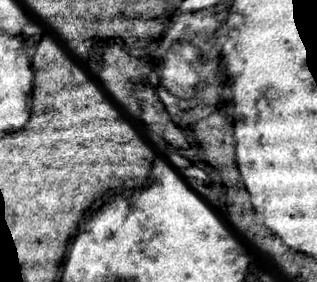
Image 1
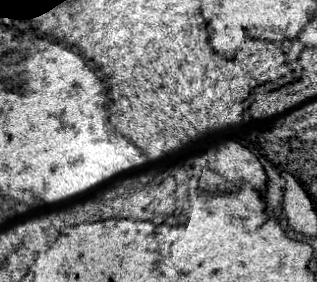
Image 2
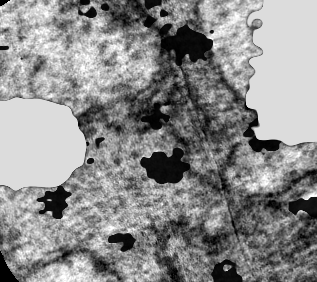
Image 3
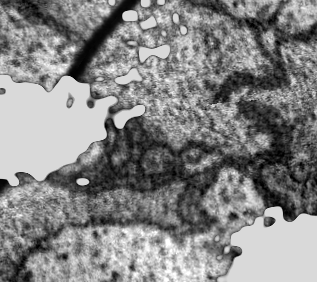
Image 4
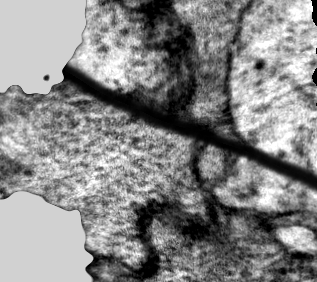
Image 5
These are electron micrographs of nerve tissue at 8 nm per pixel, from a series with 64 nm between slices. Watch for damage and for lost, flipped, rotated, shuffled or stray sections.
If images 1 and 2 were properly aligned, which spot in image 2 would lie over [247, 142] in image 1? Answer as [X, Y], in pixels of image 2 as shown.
[131, 233]

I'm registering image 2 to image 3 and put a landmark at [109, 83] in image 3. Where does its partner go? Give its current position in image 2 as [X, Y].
[92, 158]

